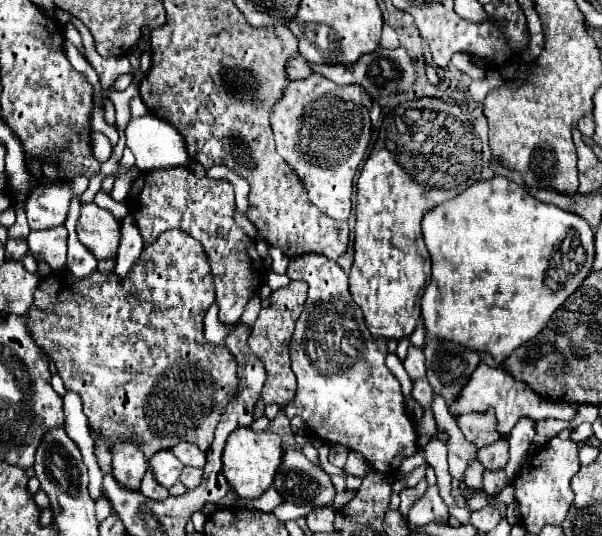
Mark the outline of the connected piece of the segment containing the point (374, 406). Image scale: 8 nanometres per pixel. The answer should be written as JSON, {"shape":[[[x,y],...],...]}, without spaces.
{"shape":[[[301,255],[289,261],[287,275],[291,279],[303,279],[309,285],[309,297],[301,311],[295,333],[291,337],[291,369],[297,377],[297,391],[291,403],[285,405],[285,415],[299,415],[307,427],[327,443],[341,443],[351,451],[361,453],[375,471],[393,475],[405,457],[417,451],[415,423],[403,409],[403,393],[397,377],[385,367],[387,339],[373,337],[363,323],[363,313],[351,299],[345,271],[325,255]]]}

